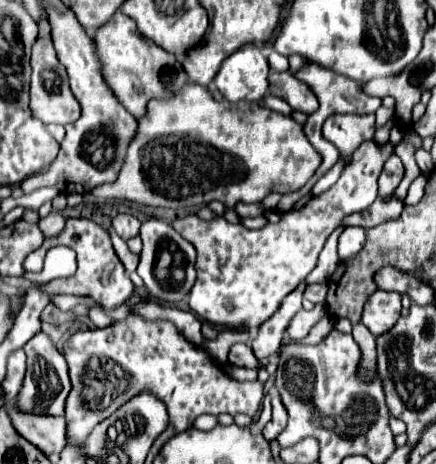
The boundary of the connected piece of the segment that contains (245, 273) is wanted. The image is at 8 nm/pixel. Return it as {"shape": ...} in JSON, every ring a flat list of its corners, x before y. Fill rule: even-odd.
{"shape":[[365,141,357,147,351,163,331,189,313,195,299,209,281,213,278,223,269,222,262,229,233,225,223,215,215,215,211,221,199,219,197,215,173,219,171,227,191,241,195,249,199,249,197,281,189,295,191,311,213,325,247,329,255,333,259,325,265,323,279,309,281,301,297,287,295,279,303,281,313,271,333,229,337,229,347,215,371,207,371,203,377,199,377,177,383,169,383,163,391,155,391,143,379,149,373,141]]}

